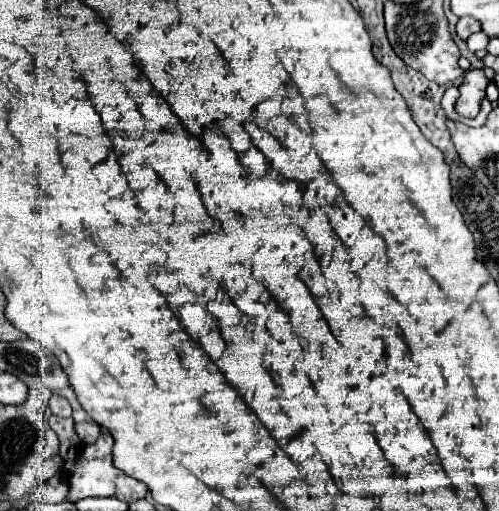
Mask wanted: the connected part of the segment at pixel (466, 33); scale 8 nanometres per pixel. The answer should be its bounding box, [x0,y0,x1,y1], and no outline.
[458,17,482,39]

